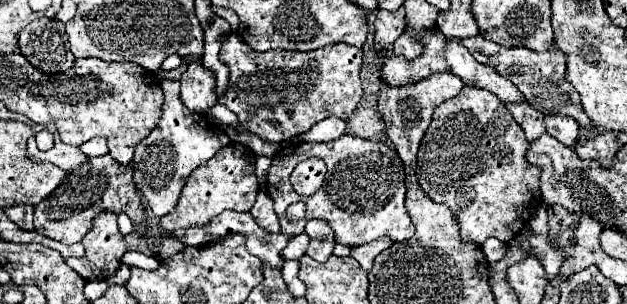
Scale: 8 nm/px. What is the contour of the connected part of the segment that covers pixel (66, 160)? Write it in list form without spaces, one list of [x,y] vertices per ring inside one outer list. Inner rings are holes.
[[[32,124],[32,128],[34,128],[36,132],[47,129],[54,134],[56,142],[54,142],[54,148],[52,148],[52,150],[40,152],[40,150],[36,148],[34,136],[28,138],[28,156],[30,156],[30,160],[38,160],[38,162],[46,160],[46,162],[52,162],[52,164],[56,164],[58,168],[62,168],[62,170],[66,170],[66,172],[82,166],[82,164],[88,160],[88,156],[86,156],[80,148],[76,148],[76,146],[66,146],[66,144],[60,142],[60,136],[58,136],[58,132],[56,132],[56,126],[38,126],[38,124]]]

